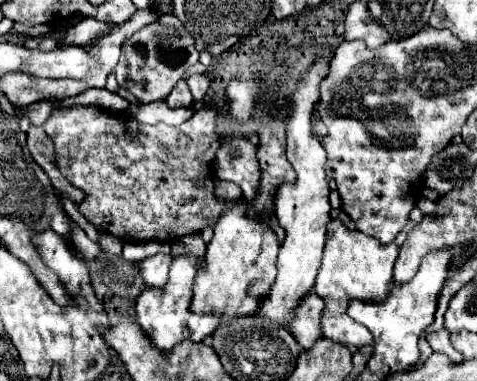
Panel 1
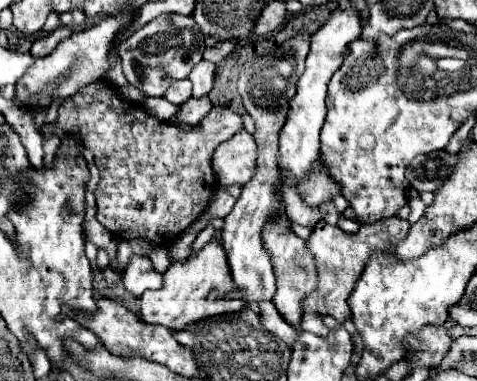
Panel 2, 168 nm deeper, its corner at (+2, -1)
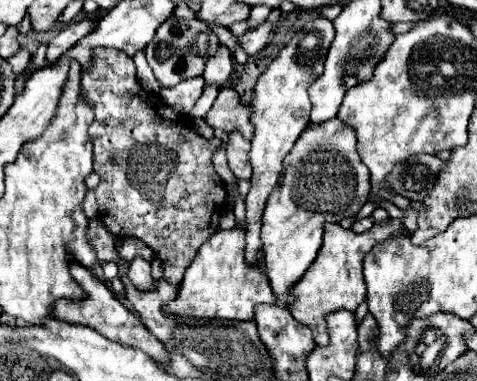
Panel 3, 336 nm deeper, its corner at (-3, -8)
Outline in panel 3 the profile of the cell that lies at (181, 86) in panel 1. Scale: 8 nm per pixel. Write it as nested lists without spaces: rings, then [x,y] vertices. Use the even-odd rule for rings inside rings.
[[[199,76],[199,78],[183,80],[175,88],[163,88],[163,90],[159,90],[159,96],[175,112],[189,114],[191,108],[195,106],[195,102],[199,100],[201,92],[203,92],[203,78]]]

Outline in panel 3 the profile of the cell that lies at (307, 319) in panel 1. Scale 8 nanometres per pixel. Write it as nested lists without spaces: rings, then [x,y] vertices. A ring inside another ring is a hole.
[[[337,118],[319,124],[319,128],[309,124],[283,160],[283,178],[267,200],[261,226],[267,276],[281,306],[293,304],[291,288],[315,260],[325,222],[353,218],[367,202],[367,188],[369,176],[355,152],[355,132],[339,124]]]

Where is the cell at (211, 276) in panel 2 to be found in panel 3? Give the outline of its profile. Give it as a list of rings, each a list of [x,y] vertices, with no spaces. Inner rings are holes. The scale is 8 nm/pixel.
[[[243,228],[217,230],[197,252],[189,268],[185,270],[183,282],[179,284],[177,296],[161,306],[163,314],[169,316],[191,316],[191,318],[223,318],[223,320],[253,320],[255,306],[275,302],[275,294],[269,286],[267,276],[255,268],[243,264]]]

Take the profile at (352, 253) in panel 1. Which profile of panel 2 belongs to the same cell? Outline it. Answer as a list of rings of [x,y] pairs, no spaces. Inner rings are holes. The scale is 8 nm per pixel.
[[[398,216],[378,221],[374,225],[362,225],[356,233],[344,233],[338,225],[332,227],[332,225],[326,225],[324,221],[314,225],[314,231],[312,231],[310,239],[306,241],[306,247],[308,247],[310,255],[314,257],[314,263],[316,263],[318,285],[316,285],[314,293],[310,293],[302,301],[304,315],[302,315],[300,327],[304,331],[314,333],[314,335],[326,337],[329,329],[323,323],[324,315],[332,315],[340,323],[344,319],[348,319],[350,317],[348,297],[350,297],[358,277],[364,271],[364,265],[366,265],[370,253],[372,251],[392,253],[394,247],[406,238],[409,229],[408,221],[400,219]],[[372,227],[378,227],[378,229],[372,229]]]

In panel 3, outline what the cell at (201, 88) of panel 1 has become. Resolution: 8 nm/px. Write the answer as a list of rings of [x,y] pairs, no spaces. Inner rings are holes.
[[[219,46],[217,54],[211,56],[207,60],[207,64],[205,64],[205,72],[203,72],[205,86],[217,86],[217,88],[221,88],[227,82],[231,70],[233,70],[233,58],[231,58],[231,54],[229,54],[227,48]]]

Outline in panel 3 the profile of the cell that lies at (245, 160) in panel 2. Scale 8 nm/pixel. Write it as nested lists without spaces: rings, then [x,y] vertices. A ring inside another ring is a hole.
[[[231,132],[227,142],[227,160],[235,178],[249,180],[251,178],[251,162],[249,162],[249,140],[241,132]]]

